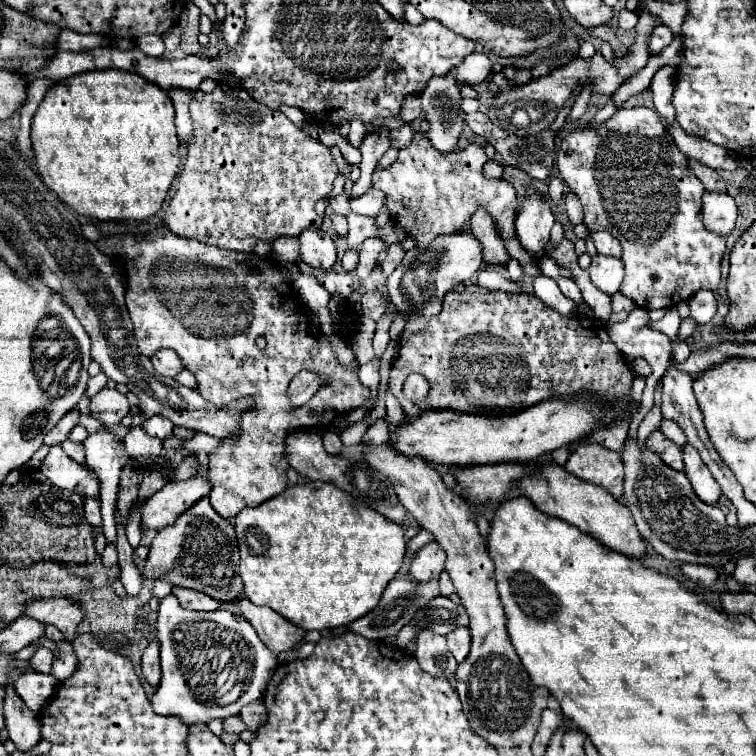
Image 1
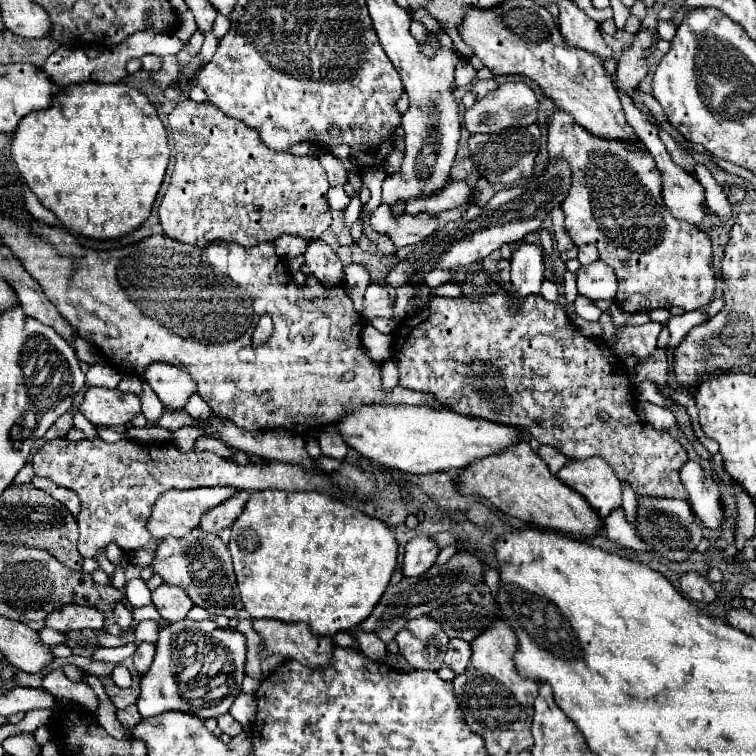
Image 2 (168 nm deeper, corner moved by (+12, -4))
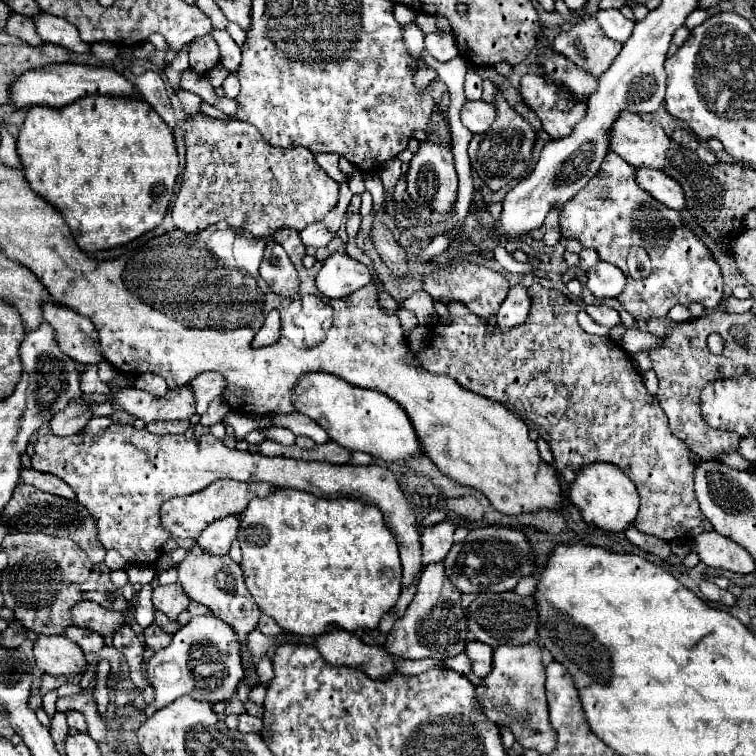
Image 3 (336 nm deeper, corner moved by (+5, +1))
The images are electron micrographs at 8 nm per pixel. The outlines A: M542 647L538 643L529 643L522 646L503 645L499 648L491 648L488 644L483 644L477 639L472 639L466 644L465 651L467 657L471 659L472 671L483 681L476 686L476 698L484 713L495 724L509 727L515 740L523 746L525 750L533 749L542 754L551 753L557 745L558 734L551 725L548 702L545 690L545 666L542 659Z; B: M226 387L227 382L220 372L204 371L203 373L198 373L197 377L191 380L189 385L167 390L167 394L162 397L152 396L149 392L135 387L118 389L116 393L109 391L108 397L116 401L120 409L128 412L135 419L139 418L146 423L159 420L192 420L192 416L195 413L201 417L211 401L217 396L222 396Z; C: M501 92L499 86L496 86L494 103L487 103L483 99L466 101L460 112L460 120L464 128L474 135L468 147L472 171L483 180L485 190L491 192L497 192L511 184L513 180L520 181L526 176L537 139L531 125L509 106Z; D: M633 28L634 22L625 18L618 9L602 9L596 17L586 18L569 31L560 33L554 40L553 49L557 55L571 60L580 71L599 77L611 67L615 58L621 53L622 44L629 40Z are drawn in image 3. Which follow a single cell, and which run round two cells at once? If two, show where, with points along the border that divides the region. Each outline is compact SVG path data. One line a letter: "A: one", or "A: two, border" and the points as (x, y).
A: two, border (494, 649), (492, 652), (491, 671), (482, 678)
B: two, border (188, 385), (192, 390), (195, 400), (196, 412)
C: two, border (494, 103), (494, 120), (484, 131), (474, 135)
D: two, border (596, 17), (596, 21), (604, 32), (621, 45)

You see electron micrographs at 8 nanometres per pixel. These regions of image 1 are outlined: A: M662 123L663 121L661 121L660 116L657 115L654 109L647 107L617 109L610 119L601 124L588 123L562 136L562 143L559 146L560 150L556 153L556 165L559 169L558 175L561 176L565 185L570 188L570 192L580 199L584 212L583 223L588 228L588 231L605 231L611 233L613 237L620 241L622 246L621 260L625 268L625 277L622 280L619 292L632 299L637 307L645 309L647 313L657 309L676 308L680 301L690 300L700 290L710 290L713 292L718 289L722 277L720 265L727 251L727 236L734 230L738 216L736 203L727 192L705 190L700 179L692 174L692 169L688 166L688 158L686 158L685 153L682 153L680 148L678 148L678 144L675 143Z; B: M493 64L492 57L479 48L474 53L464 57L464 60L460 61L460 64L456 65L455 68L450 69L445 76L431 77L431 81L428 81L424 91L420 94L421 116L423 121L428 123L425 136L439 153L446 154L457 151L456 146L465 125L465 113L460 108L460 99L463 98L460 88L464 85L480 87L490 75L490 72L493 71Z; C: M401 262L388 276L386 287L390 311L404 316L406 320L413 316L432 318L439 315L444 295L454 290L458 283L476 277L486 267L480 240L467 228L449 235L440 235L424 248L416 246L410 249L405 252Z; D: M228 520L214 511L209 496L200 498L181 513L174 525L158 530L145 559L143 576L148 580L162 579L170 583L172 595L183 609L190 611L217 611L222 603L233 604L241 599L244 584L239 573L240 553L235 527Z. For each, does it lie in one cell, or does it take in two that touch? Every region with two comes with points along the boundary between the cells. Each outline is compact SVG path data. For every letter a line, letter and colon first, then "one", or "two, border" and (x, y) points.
A: two, border (705, 190), (702, 193), (700, 202), (701, 220), (709, 230), (726, 236)
B: one
C: one
D: two, border (173, 586), (199, 590), (221, 603)

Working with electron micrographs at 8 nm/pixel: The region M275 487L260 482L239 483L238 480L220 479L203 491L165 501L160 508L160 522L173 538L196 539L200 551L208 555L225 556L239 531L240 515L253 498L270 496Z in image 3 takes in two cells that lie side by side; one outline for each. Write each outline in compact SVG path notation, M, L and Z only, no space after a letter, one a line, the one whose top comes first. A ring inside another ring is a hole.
M220 479L204 488L203 491L184 497L174 497L165 501L160 508L160 522L172 534L173 538L197 539L201 532L215 520L230 515L240 516L246 510L249 501L253 498L266 498L270 496L275 487L260 482L239 483L238 480Z
M230 515L220 520L215 520L201 532L196 539L200 551L208 555L225 556L231 548L231 543L236 539L239 531L240 517Z

